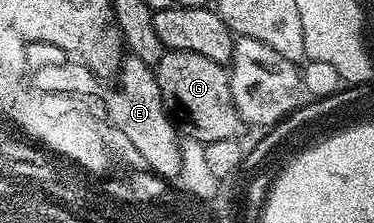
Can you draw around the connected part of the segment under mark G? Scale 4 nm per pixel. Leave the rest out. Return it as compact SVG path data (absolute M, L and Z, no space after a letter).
M168 50L153 69L154 77L159 82L160 94L163 95L163 102L172 113L173 119L180 125L181 131L186 131L185 135L189 139L199 140L200 143L208 145L212 142L237 140L245 133L242 131L247 131L248 125L236 110L236 102L232 98L229 71L223 65L212 62L212 58L204 58L204 54Z

